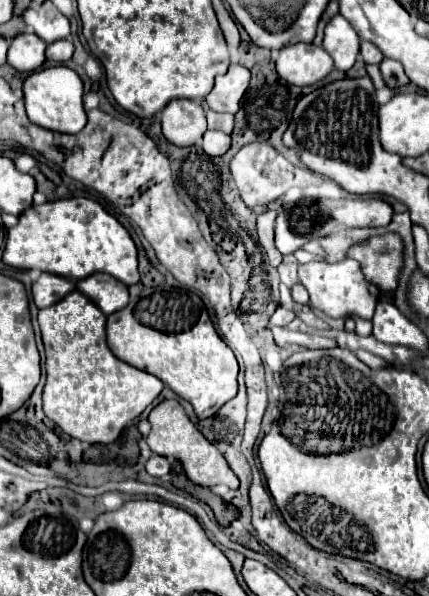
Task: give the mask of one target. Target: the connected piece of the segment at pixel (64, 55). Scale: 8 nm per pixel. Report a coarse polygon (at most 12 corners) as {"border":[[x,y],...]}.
{"border":[[70,39],[48,45],[46,57],[56,63],[66,63],[74,55]]}

